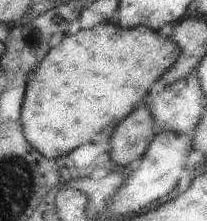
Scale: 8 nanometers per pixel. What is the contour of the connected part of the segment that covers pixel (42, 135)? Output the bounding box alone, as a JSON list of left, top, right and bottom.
[19,20,180,159]

